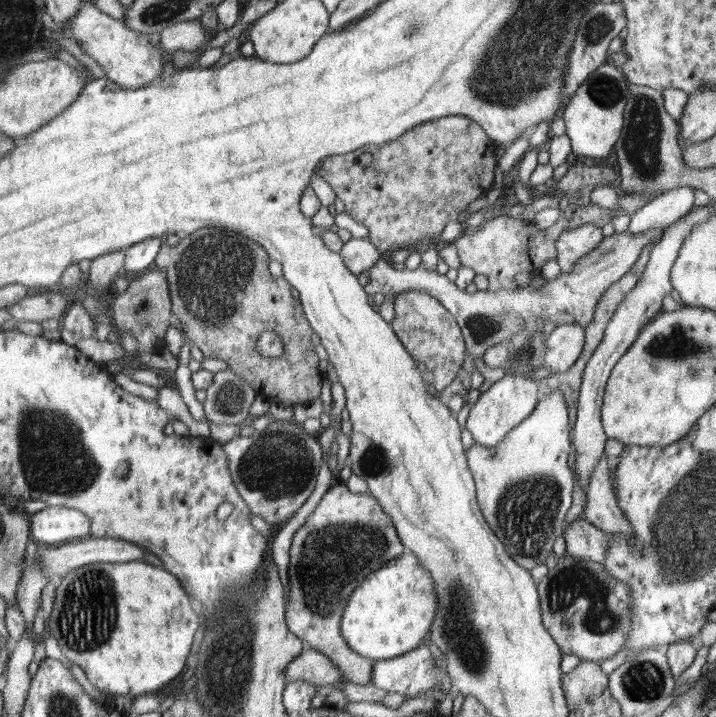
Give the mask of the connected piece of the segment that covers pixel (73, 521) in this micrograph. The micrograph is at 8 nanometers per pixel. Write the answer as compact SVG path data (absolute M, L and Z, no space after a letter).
M48 505L29 518L34 541L38 545L61 545L91 535L90 518L80 510Z

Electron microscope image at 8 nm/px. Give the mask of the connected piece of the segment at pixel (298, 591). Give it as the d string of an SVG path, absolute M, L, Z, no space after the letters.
M341 483L331 486L318 502L316 509L306 518L305 524L293 538L289 549L288 577L291 586L288 600L285 600L288 627L301 638L307 648L320 652L336 664L338 670L342 672L342 679L352 681L354 684L371 684L375 661L363 658L346 645L345 639L342 638L342 613L357 587L361 586L370 574L382 568L388 560L396 556L401 557L404 550L393 520L382 508L369 491L354 493L346 487L346 484Z

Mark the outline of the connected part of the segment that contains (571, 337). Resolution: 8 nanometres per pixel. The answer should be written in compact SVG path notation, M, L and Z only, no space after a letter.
M576 324L558 325L546 338L546 364L550 372L567 371L578 360L585 345L585 328Z

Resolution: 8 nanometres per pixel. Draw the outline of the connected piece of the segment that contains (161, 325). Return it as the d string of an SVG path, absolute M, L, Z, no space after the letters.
M159 268L144 272L138 275L138 278L129 282L126 291L119 294L114 300L114 306L110 311L113 319L115 330L120 332L130 332L130 336L136 336L138 349L136 353L146 354L146 352L158 352L163 348L163 339L168 325L172 322L172 298L170 298L170 290L168 290L168 278L166 272Z

